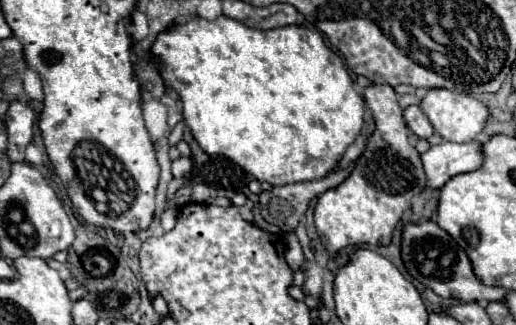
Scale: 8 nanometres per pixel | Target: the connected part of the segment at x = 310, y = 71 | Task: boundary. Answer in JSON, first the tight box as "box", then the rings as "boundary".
{"box":[151,16,365,186],"boundary":[[[219,16],[213,22],[197,18],[197,20],[189,20],[185,24],[171,26],[169,30],[161,32],[151,46],[151,56],[155,56],[159,60],[159,74],[165,82],[165,88],[177,92],[179,100],[183,102],[183,120],[189,126],[193,138],[203,148],[203,152],[207,152],[209,156],[225,156],[225,158],[233,160],[259,182],[265,181],[273,186],[283,186],[283,184],[317,180],[317,178],[327,176],[335,168],[335,164],[337,164],[339,156],[345,152],[345,148],[357,138],[357,134],[361,132],[363,122],[365,122],[365,102],[355,92],[353,80],[347,74],[341,58],[331,48],[327,48],[327,44],[323,42],[319,32],[309,30],[305,26],[281,26],[281,28],[273,28],[273,30],[257,30],[257,28],[245,26],[243,22],[237,22],[227,16]]]}

